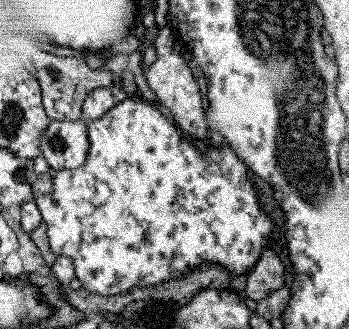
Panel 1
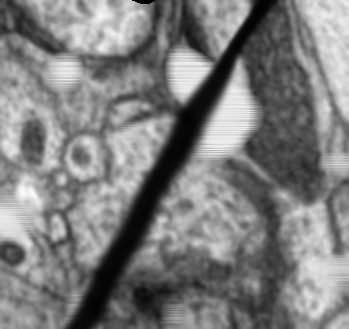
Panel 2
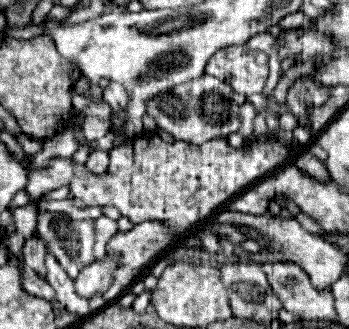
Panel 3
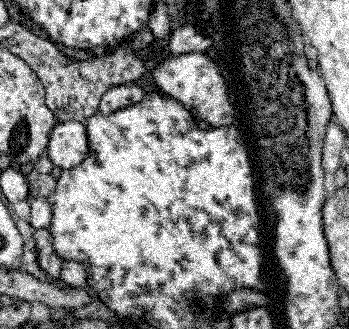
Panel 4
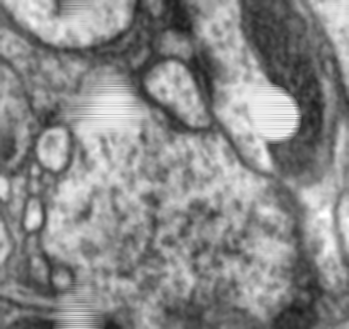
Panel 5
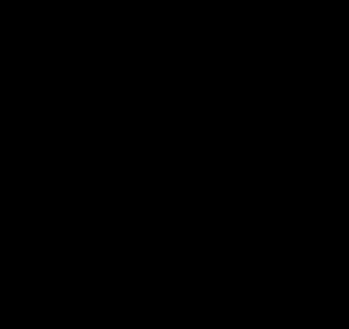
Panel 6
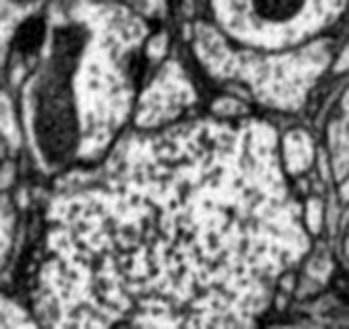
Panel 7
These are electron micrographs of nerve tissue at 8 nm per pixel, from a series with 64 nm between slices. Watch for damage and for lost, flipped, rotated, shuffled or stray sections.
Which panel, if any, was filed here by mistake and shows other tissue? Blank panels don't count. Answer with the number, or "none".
3

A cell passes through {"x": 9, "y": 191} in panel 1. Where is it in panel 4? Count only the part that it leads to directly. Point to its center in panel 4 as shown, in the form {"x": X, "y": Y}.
{"x": 14, "y": 186}

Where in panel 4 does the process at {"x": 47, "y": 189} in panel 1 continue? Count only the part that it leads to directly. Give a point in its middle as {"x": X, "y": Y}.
{"x": 44, "y": 185}

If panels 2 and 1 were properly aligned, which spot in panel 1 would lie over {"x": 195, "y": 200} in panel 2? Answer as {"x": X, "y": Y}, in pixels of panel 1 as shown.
{"x": 223, "y": 214}

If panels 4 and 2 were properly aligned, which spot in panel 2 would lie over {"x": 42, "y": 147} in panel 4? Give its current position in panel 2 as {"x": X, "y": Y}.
{"x": 56, "y": 161}

